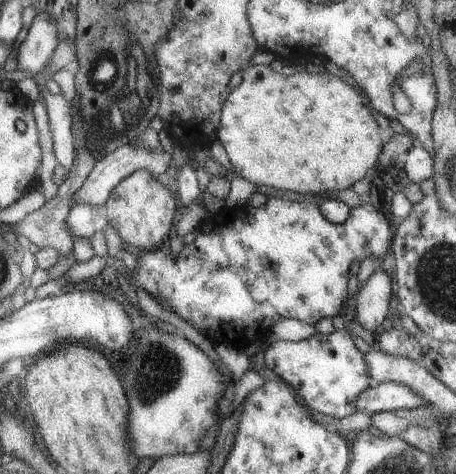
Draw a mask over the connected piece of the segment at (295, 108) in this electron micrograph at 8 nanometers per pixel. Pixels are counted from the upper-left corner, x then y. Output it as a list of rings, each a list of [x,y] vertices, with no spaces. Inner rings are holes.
[[[251,65],[241,71],[243,79],[225,99],[224,109],[221,109],[220,129],[217,129],[217,140],[225,148],[225,153],[229,159],[229,163],[233,169],[235,176],[249,181],[255,186],[272,187],[275,190],[289,190],[303,196],[320,196],[331,193],[332,191],[341,191],[352,187],[355,181],[363,178],[371,172],[371,167],[377,161],[377,153],[381,151],[381,135],[379,135],[379,127],[375,123],[375,119],[371,117],[369,109],[363,105],[361,95],[355,95],[355,89],[351,85],[347,85],[345,81],[329,75],[329,73],[301,73],[295,72],[293,75],[286,77],[278,71],[275,65]]]

